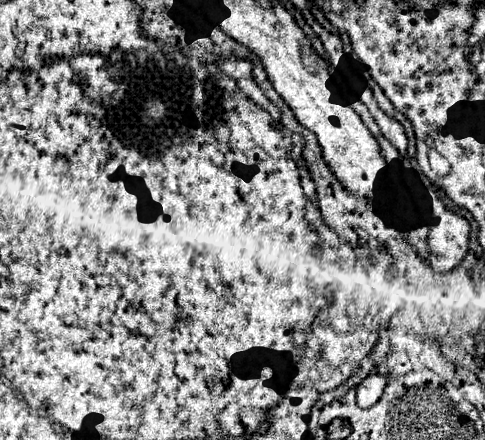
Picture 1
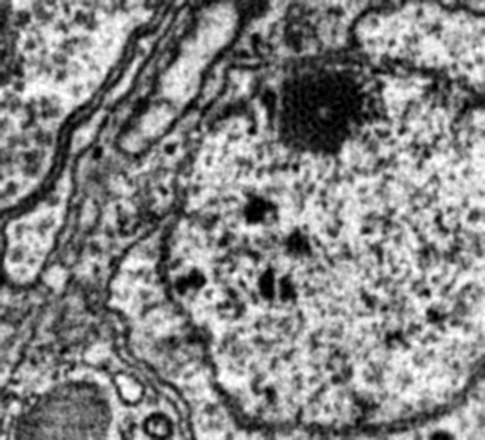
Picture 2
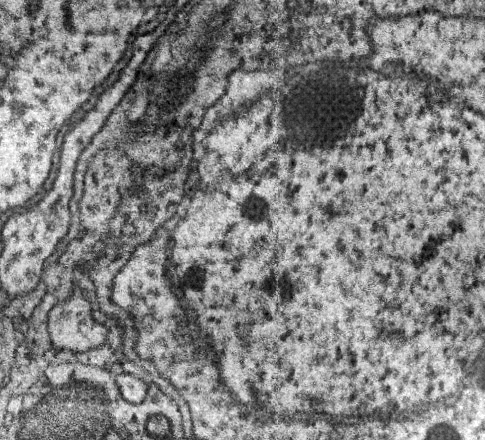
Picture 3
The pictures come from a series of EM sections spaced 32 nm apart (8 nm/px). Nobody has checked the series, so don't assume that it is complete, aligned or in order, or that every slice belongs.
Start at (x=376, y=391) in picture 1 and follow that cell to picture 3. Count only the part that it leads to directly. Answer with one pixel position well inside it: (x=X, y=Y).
(x=132, y=389)

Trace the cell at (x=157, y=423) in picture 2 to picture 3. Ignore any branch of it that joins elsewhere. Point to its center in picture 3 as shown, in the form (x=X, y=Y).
(x=158, y=426)

